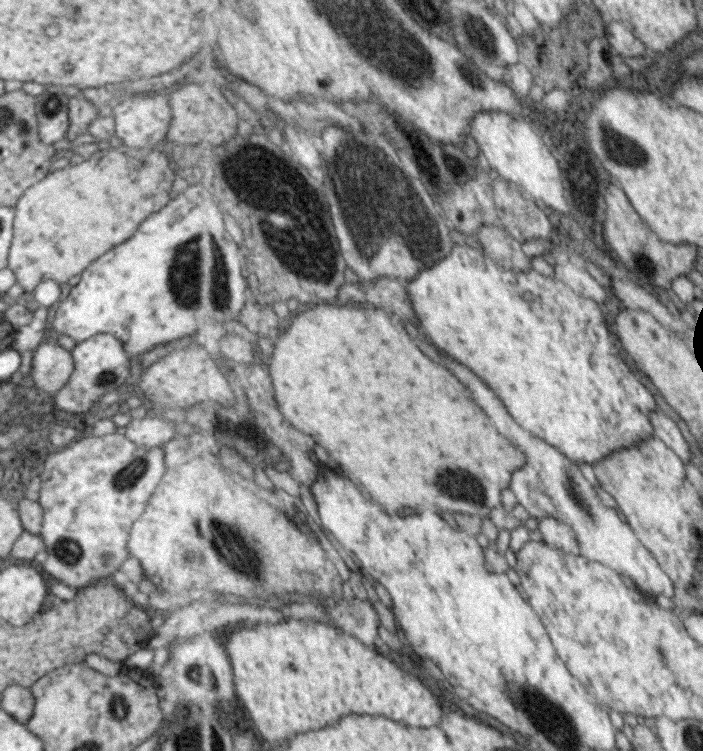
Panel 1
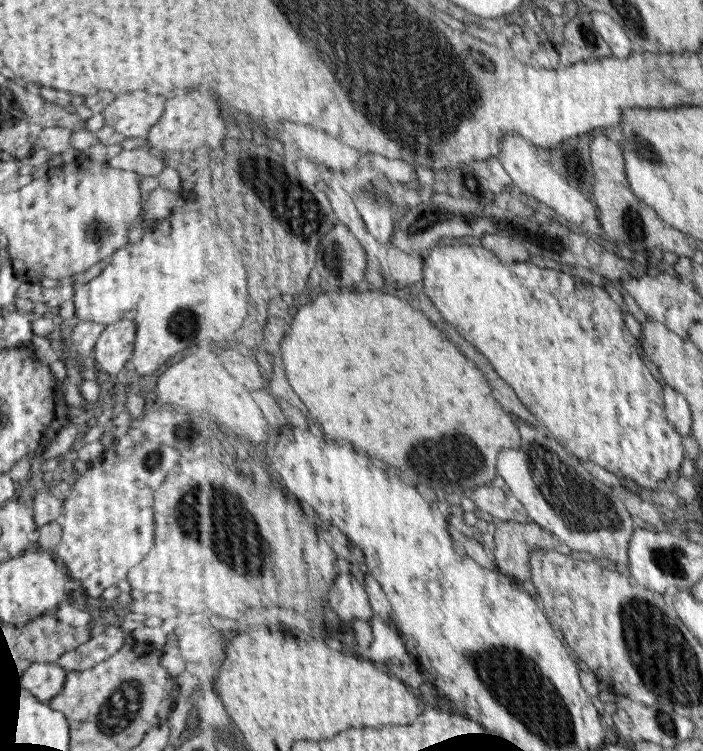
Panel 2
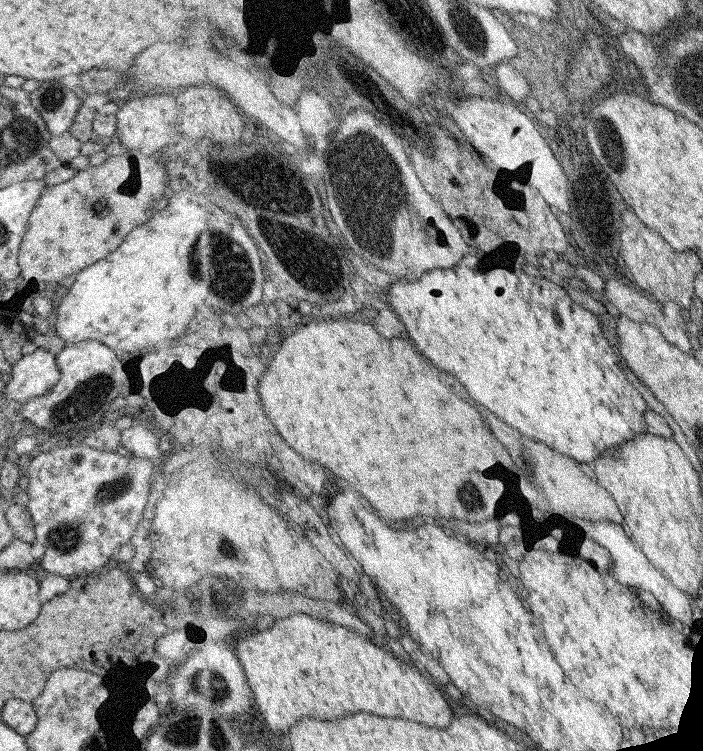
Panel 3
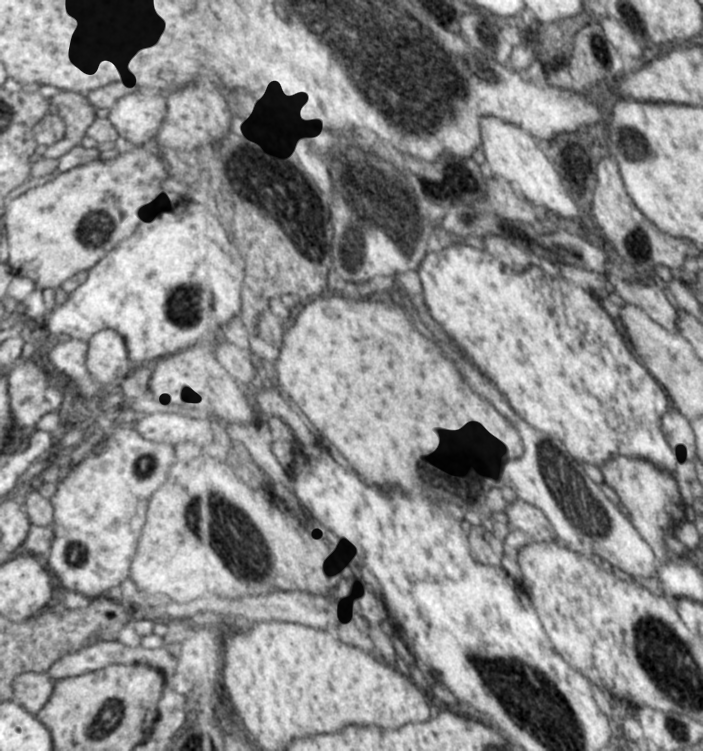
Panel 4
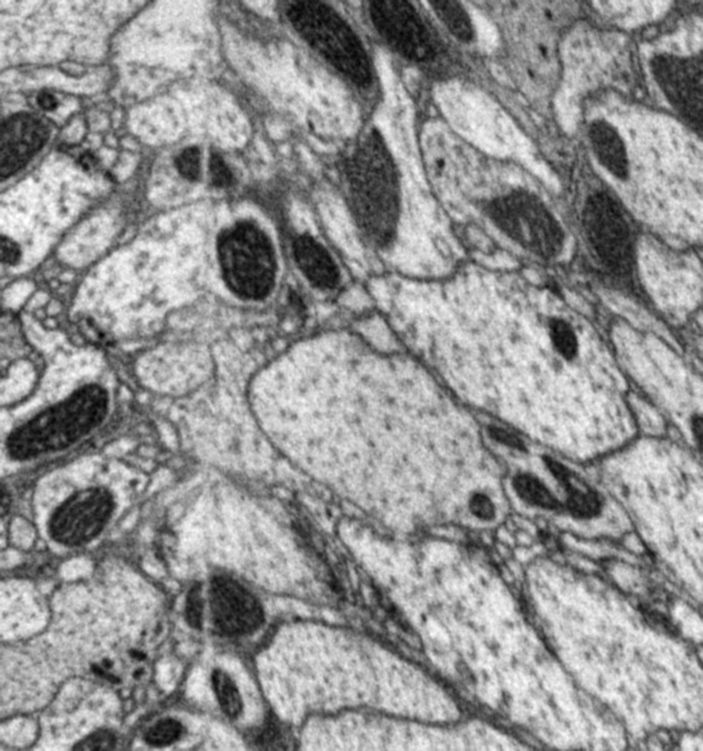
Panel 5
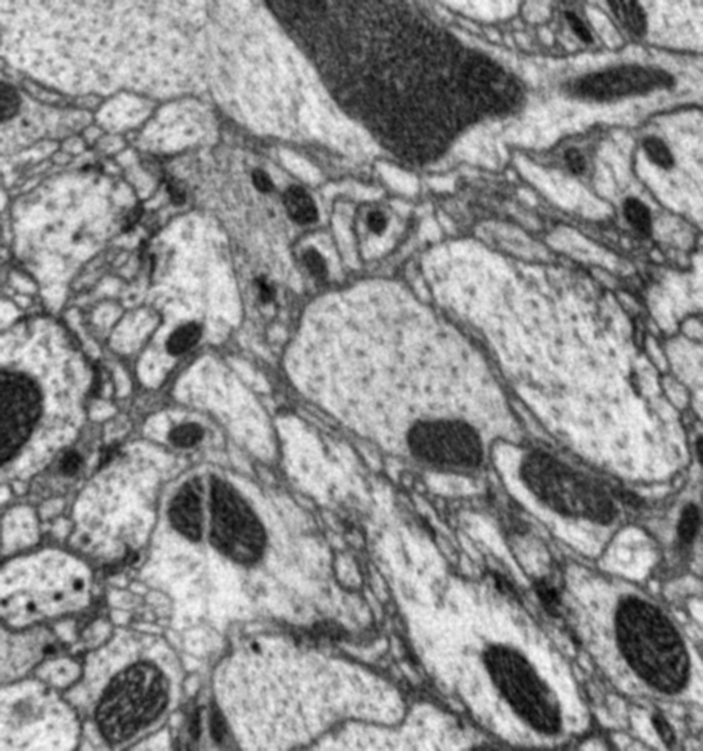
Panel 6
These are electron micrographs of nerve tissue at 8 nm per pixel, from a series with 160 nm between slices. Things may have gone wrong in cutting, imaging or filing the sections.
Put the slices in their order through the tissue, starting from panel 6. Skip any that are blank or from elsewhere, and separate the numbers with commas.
6, 2, 4, 1, 3, 5

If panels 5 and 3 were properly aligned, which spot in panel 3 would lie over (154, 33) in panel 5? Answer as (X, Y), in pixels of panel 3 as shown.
(154, 33)

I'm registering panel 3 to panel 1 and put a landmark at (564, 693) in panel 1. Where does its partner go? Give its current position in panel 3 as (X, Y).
(564, 693)

